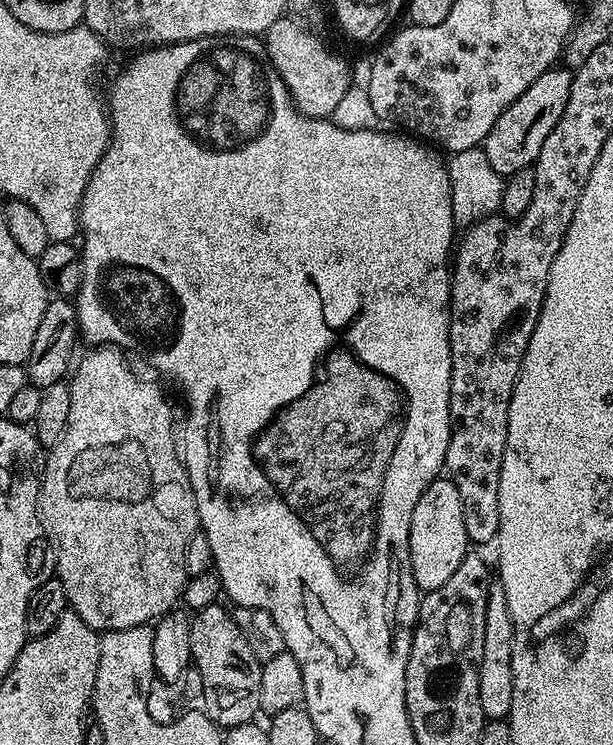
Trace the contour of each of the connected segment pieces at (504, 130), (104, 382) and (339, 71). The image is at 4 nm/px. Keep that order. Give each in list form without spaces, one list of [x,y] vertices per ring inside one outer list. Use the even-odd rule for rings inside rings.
[[[553,66],[545,70],[533,84],[527,88],[490,126],[490,134],[486,134],[483,150],[486,162],[494,166],[499,176],[513,176],[518,170],[532,168],[546,138],[550,138],[550,130],[558,126],[562,118],[562,110],[566,110],[566,102],[570,98],[573,69],[567,66]]]
[[[96,346],[91,350],[93,352],[81,364],[79,361],[71,373],[68,384],[70,418],[66,422],[62,438],[47,453],[48,461],[45,464],[43,461],[38,507],[46,536],[52,539],[52,548],[56,551],[55,575],[66,590],[71,611],[80,615],[86,626],[95,628],[97,632],[103,634],[123,628],[133,628],[139,624],[151,625],[177,607],[184,591],[184,582],[189,577],[186,570],[186,542],[190,542],[192,535],[200,528],[200,515],[188,472],[184,468],[184,461],[178,455],[178,436],[177,433],[176,436],[172,433],[172,408],[168,405],[163,390],[158,385],[135,376],[131,366],[124,361],[126,356],[121,349],[115,346]]]
[[[281,18],[266,33],[266,60],[276,69],[292,96],[296,108],[307,116],[331,117],[342,94],[353,87],[348,64],[336,52],[331,52],[299,19]]]

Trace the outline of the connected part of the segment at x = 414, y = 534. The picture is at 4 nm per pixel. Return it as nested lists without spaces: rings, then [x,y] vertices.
[[[437,478],[422,490],[422,498],[418,498],[418,506],[414,506],[414,514],[410,514],[410,566],[412,577],[421,593],[438,590],[458,570],[462,558],[469,555],[470,541],[466,534],[466,525],[462,519],[462,498],[458,498],[458,486],[447,478]]]

